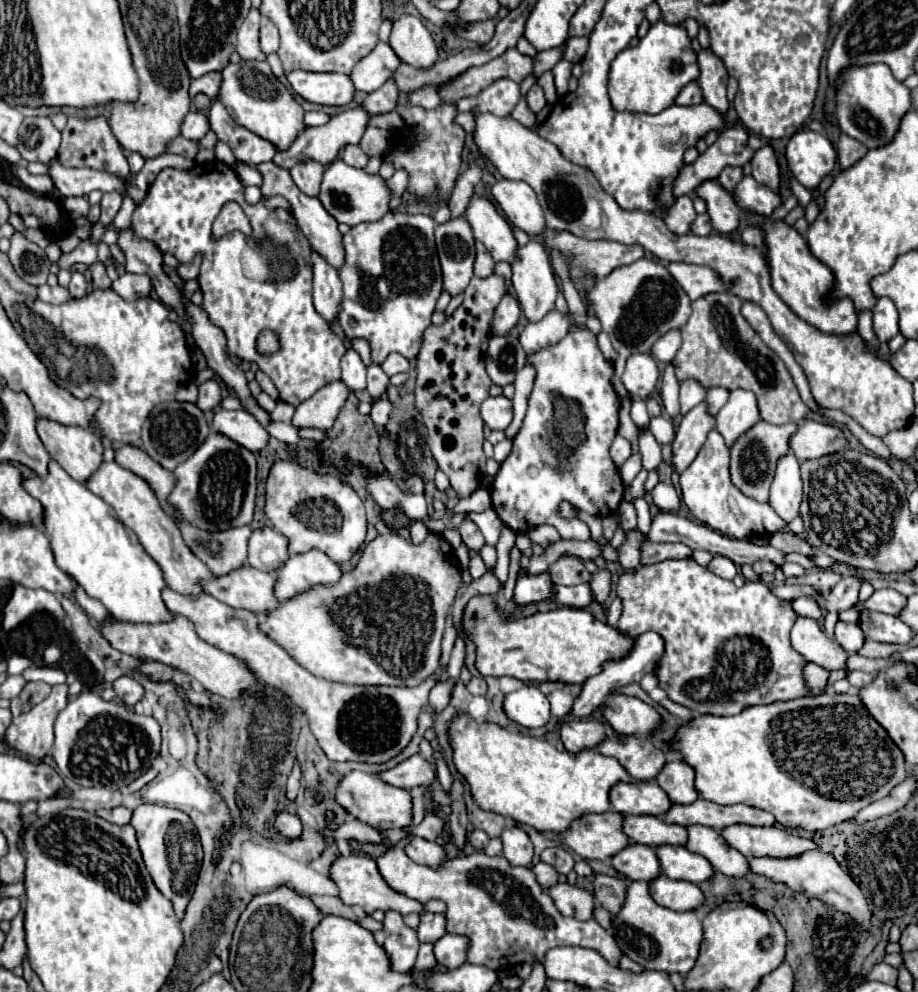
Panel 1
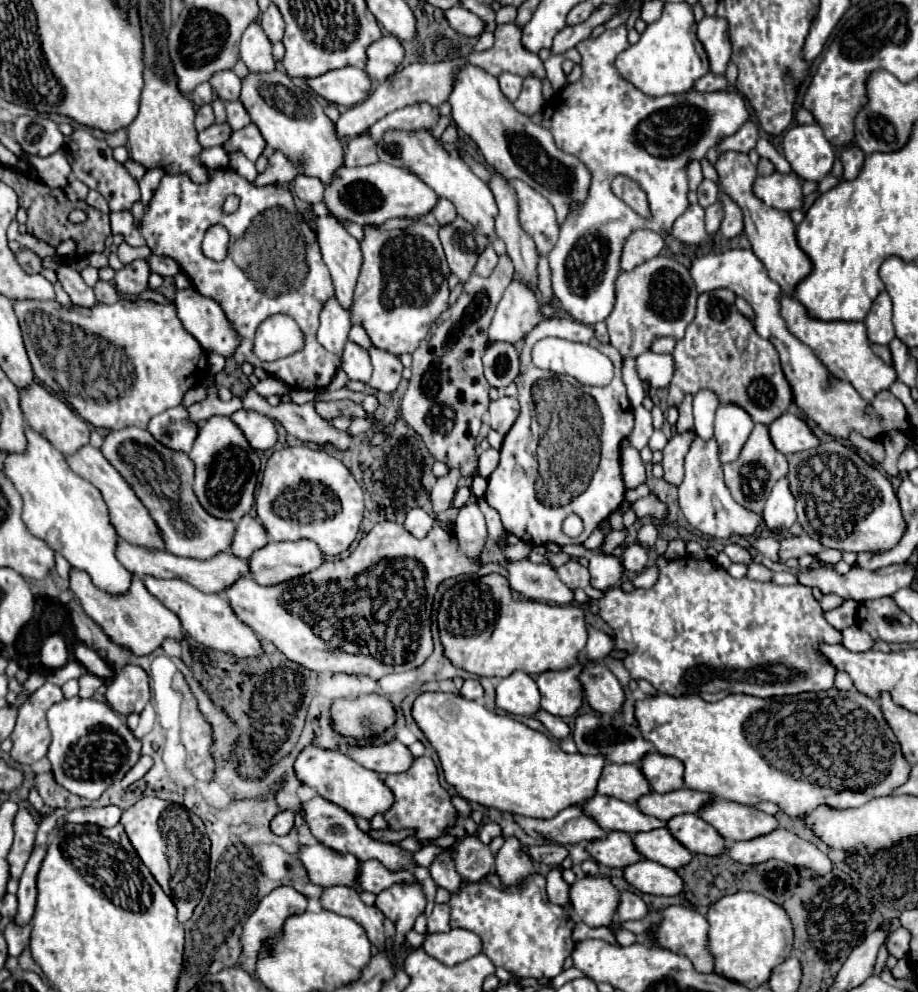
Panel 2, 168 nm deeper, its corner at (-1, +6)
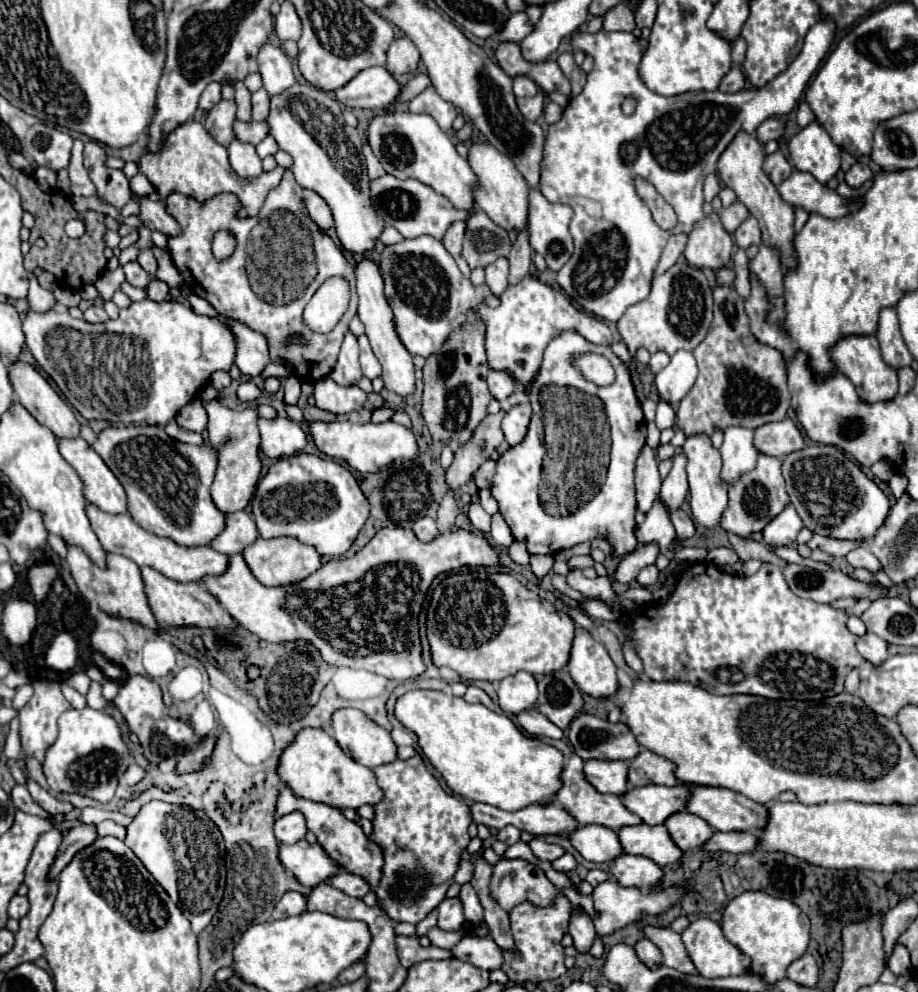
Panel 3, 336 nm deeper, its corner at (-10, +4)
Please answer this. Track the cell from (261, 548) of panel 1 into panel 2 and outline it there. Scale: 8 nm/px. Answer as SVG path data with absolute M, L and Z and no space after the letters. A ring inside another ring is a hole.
M244 516L236 522L236 530L234 530L234 538L230 544L230 552L242 560L250 558L250 552L262 548L268 544L268 536L266 530L262 528L262 524L258 524L256 518L252 516Z

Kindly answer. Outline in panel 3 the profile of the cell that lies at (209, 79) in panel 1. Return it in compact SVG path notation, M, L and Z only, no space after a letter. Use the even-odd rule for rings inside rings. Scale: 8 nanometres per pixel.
M235 82L235 104L237 104L237 118L243 122L249 122L251 118L251 92L243 82Z

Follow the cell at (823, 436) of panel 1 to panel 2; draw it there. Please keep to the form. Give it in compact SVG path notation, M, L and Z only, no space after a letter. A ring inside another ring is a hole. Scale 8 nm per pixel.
M782 414L768 426L770 440L774 448L782 454L794 454L818 446L818 438L812 430L794 414Z

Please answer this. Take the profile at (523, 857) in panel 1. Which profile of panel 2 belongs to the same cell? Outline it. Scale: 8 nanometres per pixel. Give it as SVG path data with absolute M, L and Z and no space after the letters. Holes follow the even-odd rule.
M506 838L504 846L496 854L494 874L498 874L504 886L516 886L526 876L534 874L534 866L530 856L522 850L522 844L516 838Z

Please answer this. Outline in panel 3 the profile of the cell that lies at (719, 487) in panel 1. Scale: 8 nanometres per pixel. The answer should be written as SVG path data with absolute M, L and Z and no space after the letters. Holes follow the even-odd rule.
M695 434L687 438L683 444L683 452L687 454L687 476L689 476L689 494L691 494L691 512L693 520L701 524L703 528L715 528L719 526L719 518L723 510L727 510L729 502L729 488L727 482L721 480L721 454L717 448L713 448L711 438L707 434Z

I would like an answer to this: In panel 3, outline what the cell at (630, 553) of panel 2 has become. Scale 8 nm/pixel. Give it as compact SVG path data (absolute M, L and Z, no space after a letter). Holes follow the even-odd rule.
M655 564L645 566L645 568L637 574L637 582L639 582L641 586L651 586L651 584L657 584L657 580L659 580L659 570L657 570L657 566L655 566Z

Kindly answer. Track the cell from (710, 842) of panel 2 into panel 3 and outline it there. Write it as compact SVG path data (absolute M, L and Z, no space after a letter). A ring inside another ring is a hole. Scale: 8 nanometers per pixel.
M677 812L665 820L665 826L673 838L673 842L683 850L699 850L715 830L699 816L691 812Z

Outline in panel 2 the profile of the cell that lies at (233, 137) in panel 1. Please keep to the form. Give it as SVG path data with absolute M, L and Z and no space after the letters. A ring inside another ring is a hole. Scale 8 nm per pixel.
M226 102L226 110L228 110L228 120L226 120L226 122L228 122L234 130L250 124L250 116L248 116L246 108L244 108L240 102Z

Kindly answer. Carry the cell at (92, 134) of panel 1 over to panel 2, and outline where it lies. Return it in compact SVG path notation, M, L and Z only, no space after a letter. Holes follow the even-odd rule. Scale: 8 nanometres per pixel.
M78 128L78 130L74 130L72 136L66 138L64 152L66 152L66 158L68 158L70 166L72 166L74 178L84 182L88 188L100 192L106 198L112 212L130 210L134 206L134 202L140 200L138 182L128 174L128 170L122 164L118 164L112 158L112 148L106 142L102 142L102 140L94 138L90 132Z

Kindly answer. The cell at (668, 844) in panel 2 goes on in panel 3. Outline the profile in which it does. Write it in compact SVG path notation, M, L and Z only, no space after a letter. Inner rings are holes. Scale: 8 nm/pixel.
M663 824L625 826L619 830L619 840L627 854L651 858L659 866L673 864L683 856L683 850L679 850L675 842L671 842L671 836L667 834L667 828Z

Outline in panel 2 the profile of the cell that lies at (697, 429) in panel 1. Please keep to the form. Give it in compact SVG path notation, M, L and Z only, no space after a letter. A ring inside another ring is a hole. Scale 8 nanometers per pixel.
M690 432L686 434L676 434L670 438L670 442L666 444L664 448L664 460L662 460L662 466L664 466L664 480L668 484L674 484L678 486L682 482L682 476L684 476L684 456L690 448L690 440L694 436Z

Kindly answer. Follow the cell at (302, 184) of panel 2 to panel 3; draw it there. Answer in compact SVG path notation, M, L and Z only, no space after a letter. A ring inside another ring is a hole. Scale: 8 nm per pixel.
M303 190L305 196L305 204L309 210L309 216L313 218L313 222L321 228L327 230L333 226L333 218L331 218L331 208L327 206L327 202L323 202L323 198L319 194L315 194L315 190Z

